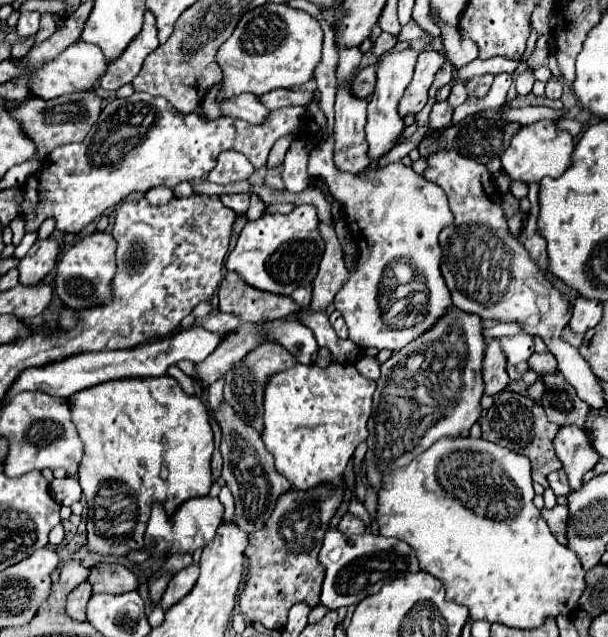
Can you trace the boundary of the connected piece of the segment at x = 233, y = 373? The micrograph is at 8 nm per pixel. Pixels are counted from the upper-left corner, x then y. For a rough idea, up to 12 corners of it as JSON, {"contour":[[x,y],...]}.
{"contour":[[259,345],[225,375],[225,403],[263,431],[271,373],[297,365],[283,345]]}

